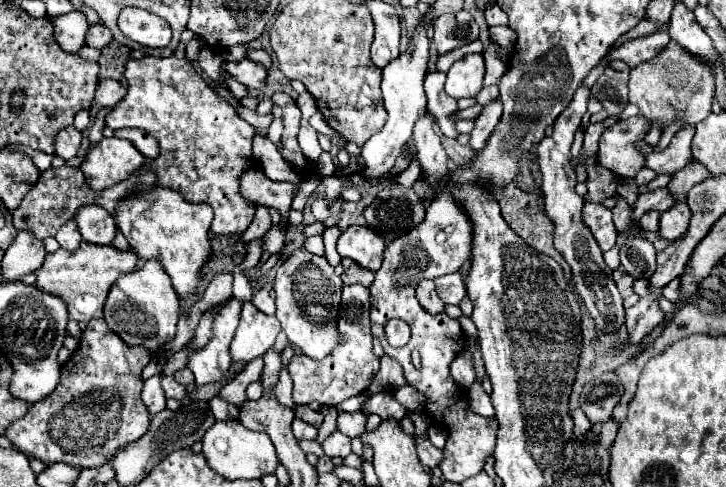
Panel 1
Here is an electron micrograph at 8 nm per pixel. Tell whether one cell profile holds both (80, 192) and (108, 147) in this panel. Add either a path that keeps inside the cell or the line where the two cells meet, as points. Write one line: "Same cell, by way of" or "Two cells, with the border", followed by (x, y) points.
Two cells, with the border (80, 168), (85, 175), (87, 184), (96, 191), (105, 190), (105, 188), (119, 184), (119, 182), (127, 180), (127, 178), (142, 170)

